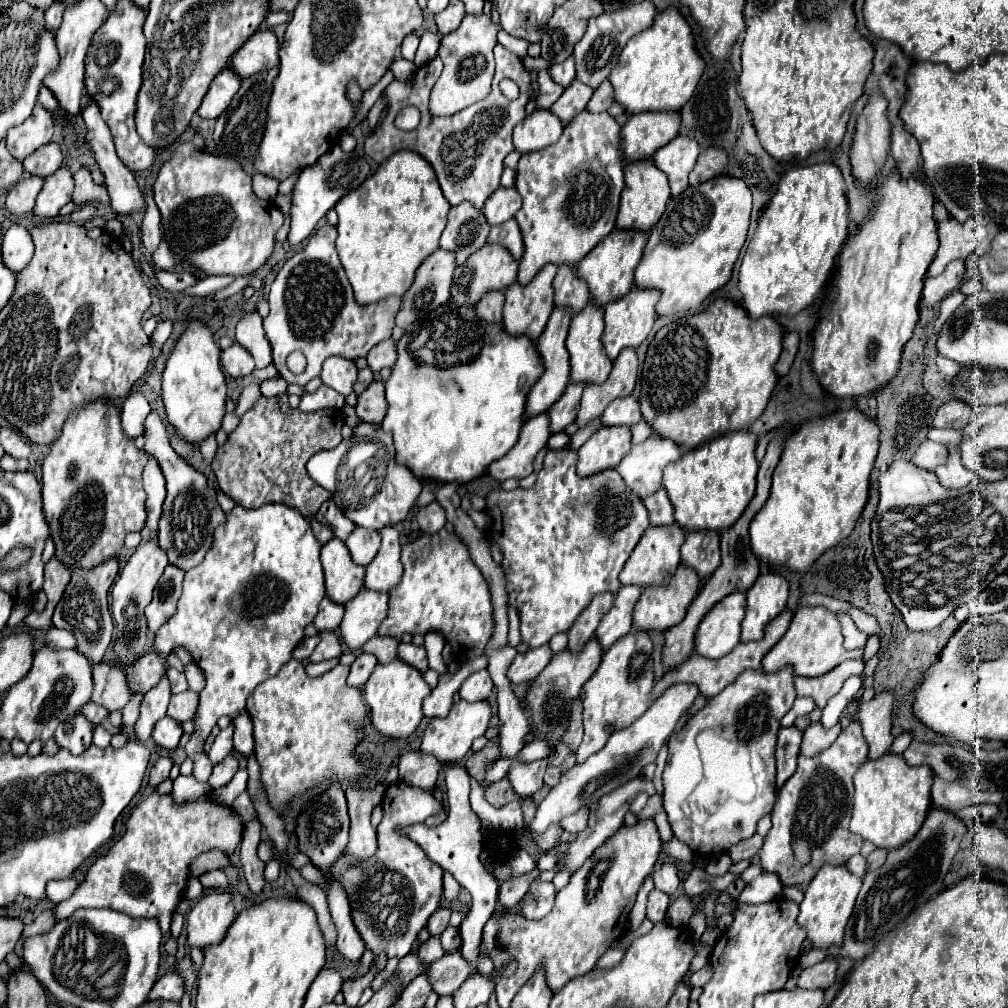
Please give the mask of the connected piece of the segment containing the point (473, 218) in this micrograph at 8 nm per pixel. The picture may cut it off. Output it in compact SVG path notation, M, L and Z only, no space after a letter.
M469 202L453 206L447 214L447 226L441 236L441 248L457 254L457 264L463 264L475 250L479 250L489 236L489 222L483 210Z

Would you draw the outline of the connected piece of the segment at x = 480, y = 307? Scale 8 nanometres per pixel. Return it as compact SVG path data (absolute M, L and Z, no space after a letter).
M491 290L483 294L483 298L475 306L477 314L487 320L487 322L497 322L501 324L501 310L503 310L503 292Z

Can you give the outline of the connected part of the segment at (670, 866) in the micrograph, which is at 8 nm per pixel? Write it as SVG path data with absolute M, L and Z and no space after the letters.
M665 862L661 868L655 870L653 874L655 878L655 888L665 892L665 894L673 894L679 886L679 876L677 876L677 864L675 862Z

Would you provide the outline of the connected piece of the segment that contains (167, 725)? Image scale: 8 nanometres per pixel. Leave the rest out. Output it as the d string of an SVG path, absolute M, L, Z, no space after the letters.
M165 716L165 718L161 718L155 724L151 738L155 740L157 746L167 748L167 750L175 750L177 744L179 744L179 740L181 740L181 734L183 734L183 730L181 730L179 722L175 722L173 718Z

